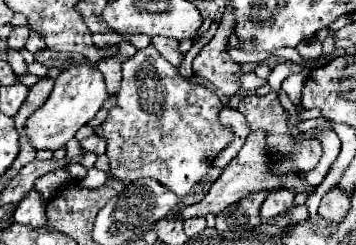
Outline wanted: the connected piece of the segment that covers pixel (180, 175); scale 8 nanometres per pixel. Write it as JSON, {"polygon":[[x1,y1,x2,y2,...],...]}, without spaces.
{"polygon":[[148,45,122,63,122,85,116,93,116,103,108,111,106,121,96,129,96,135,106,139,110,173,116,179,122,183,134,183,142,177,152,177,178,197,184,197,208,175,214,157,234,139,234,133,220,123,220,111,222,101,216,93,202,85,188,83,188,79,184,79,174,65,170,65,152,45]]}

